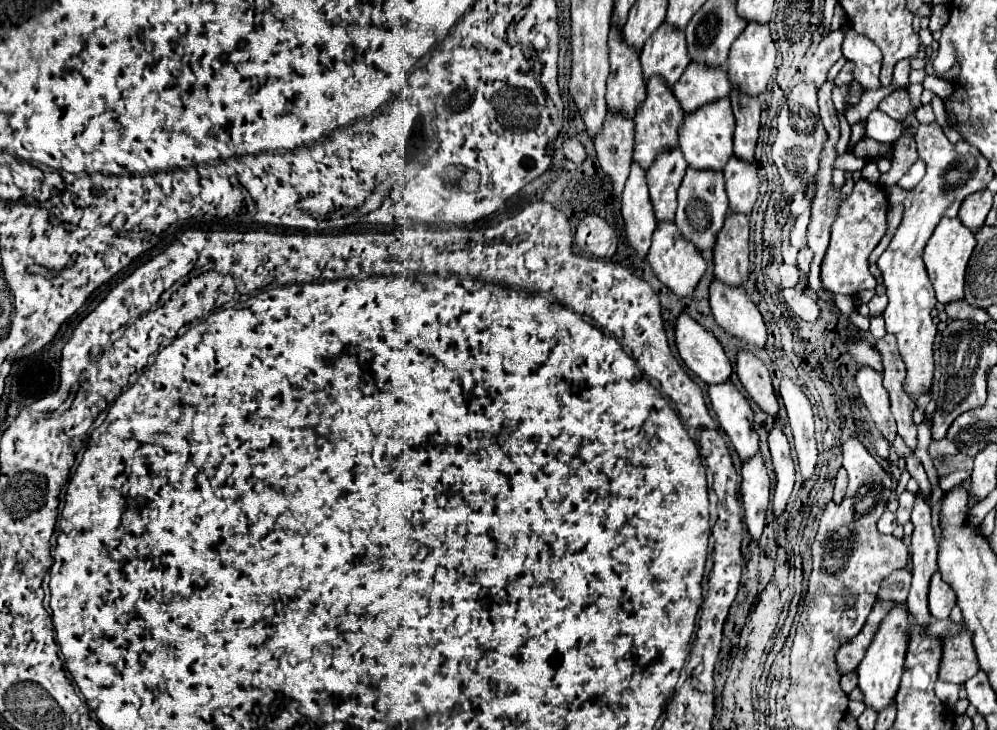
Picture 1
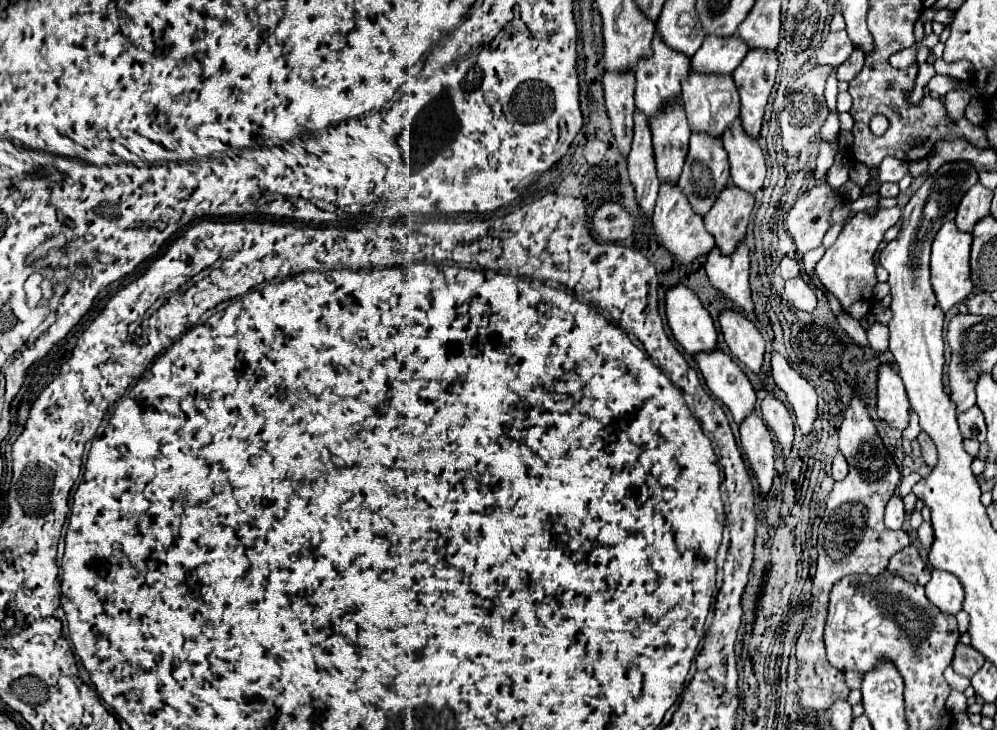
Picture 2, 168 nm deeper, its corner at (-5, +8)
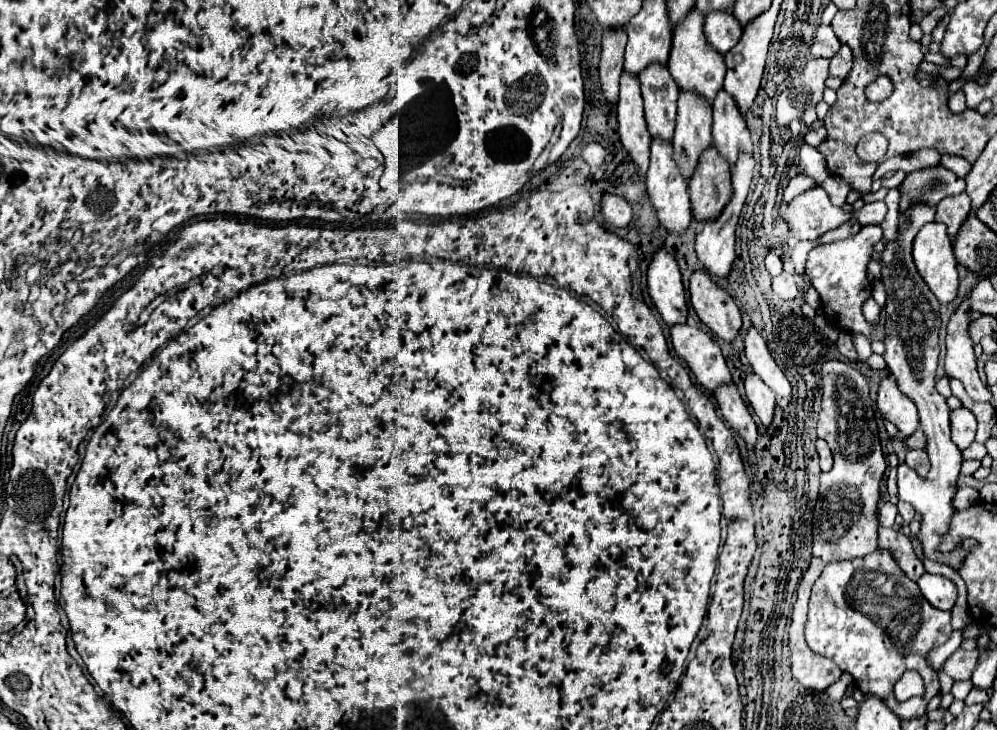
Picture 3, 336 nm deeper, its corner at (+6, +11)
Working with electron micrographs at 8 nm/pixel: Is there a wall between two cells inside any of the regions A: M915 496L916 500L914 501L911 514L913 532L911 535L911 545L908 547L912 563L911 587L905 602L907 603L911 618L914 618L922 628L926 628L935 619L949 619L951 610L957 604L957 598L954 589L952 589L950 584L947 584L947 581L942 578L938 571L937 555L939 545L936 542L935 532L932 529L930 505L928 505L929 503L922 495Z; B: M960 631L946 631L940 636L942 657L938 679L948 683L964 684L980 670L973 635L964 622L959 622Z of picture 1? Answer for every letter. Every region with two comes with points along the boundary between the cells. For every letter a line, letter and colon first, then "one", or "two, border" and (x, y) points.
A: two, border (937, 570), (930, 577), (927, 594), (927, 605), (933, 619)
B: one

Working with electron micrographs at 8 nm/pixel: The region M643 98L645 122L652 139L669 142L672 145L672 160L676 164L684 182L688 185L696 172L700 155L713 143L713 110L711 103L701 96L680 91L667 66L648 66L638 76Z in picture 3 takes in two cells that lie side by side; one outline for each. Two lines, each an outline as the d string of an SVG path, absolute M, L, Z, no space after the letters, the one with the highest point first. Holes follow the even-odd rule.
M648 66L638 76L643 98L645 122L652 139L671 143L676 129L680 90L667 66Z
M681 91L677 102L676 129L671 141L672 160L676 164L684 182L688 185L696 172L700 155L708 150L713 143L712 138L713 110L711 103L701 96L695 96L687 91Z

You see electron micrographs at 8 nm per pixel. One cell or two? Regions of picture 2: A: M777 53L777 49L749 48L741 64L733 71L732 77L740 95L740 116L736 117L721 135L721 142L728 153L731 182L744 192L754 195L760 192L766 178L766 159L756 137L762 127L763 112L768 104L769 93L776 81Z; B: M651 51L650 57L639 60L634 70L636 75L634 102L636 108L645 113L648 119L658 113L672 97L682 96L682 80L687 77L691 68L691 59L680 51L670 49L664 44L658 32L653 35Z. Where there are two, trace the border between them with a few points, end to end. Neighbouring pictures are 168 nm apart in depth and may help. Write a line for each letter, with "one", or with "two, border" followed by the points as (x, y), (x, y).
A: two, border (740, 116), (739, 120), (744, 130), (755, 138)
B: one

